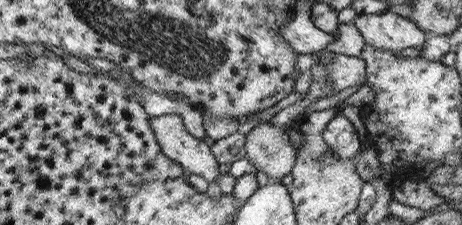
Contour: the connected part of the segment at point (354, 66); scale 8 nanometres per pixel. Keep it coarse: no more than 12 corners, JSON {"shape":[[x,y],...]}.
{"shape":[[334,54],[326,77],[334,95],[346,87],[359,88],[365,78],[360,57]]}

